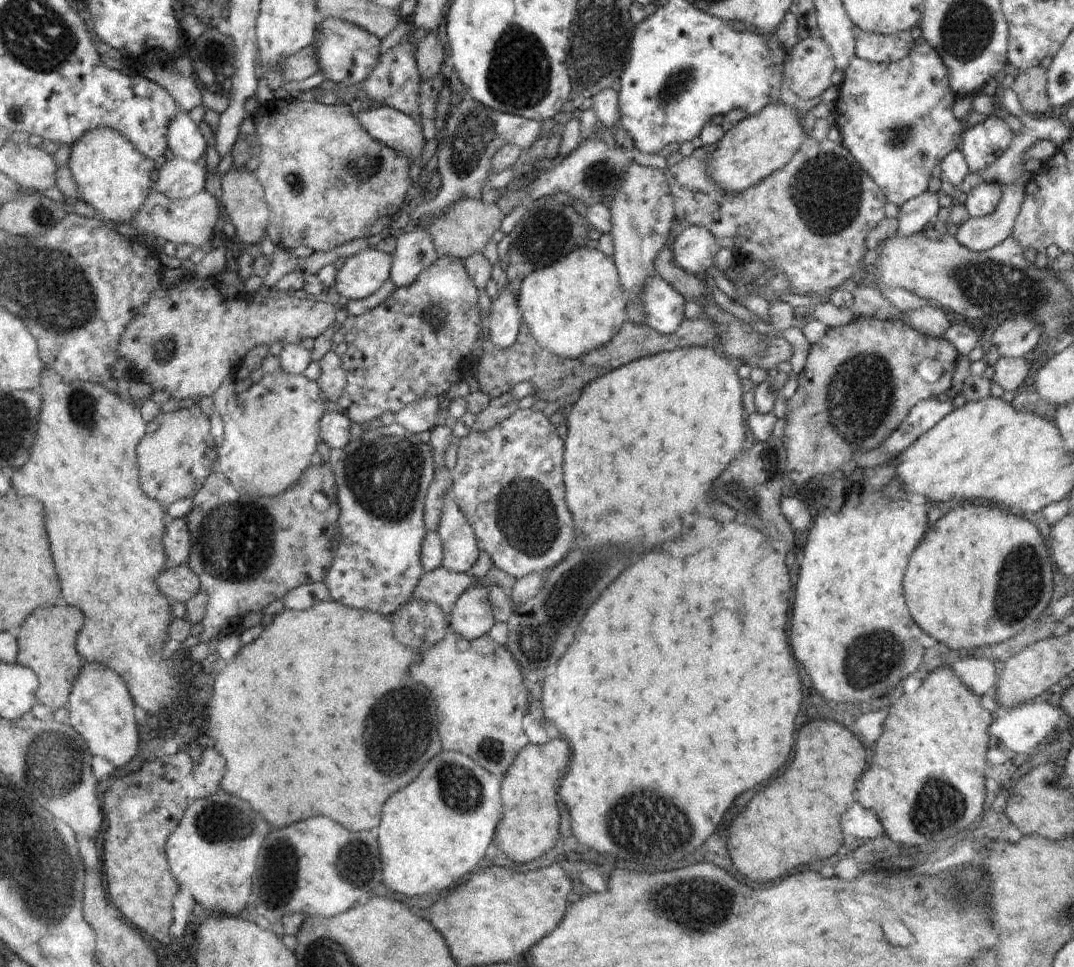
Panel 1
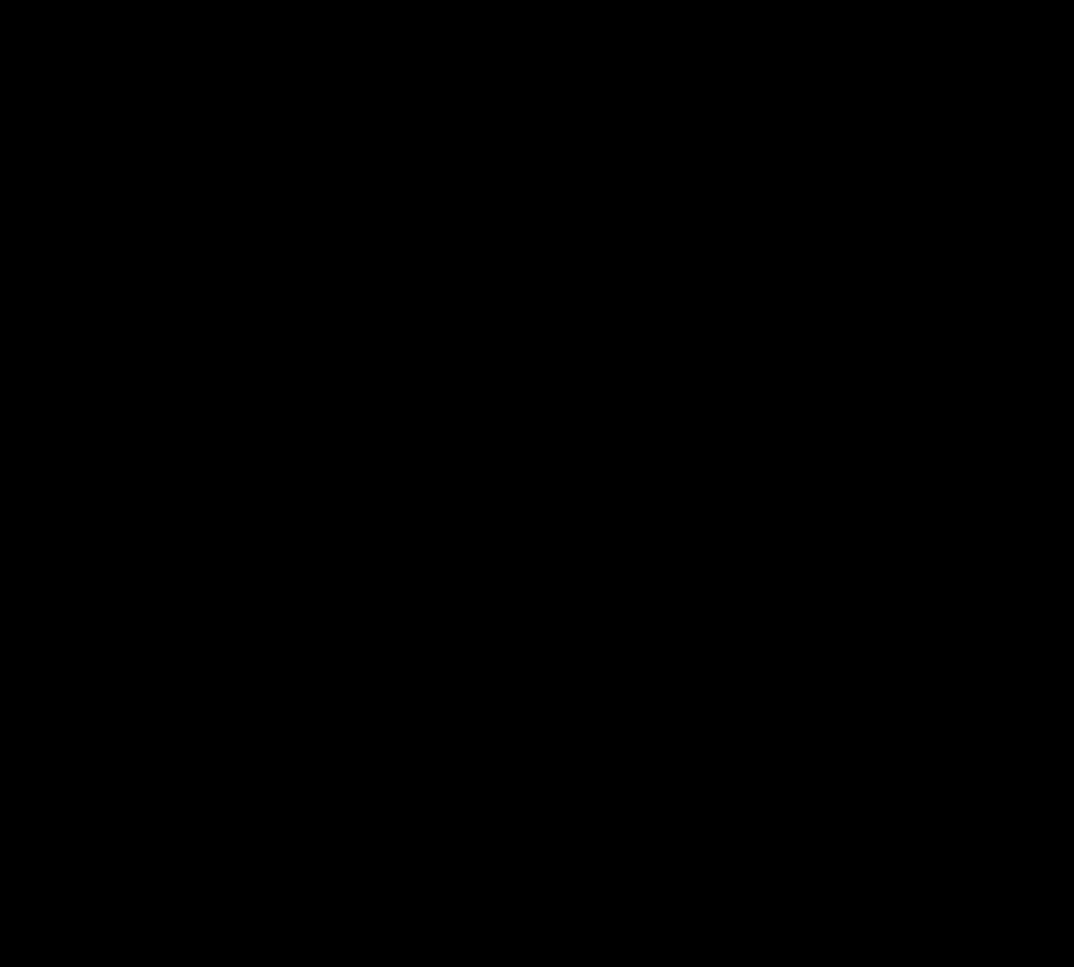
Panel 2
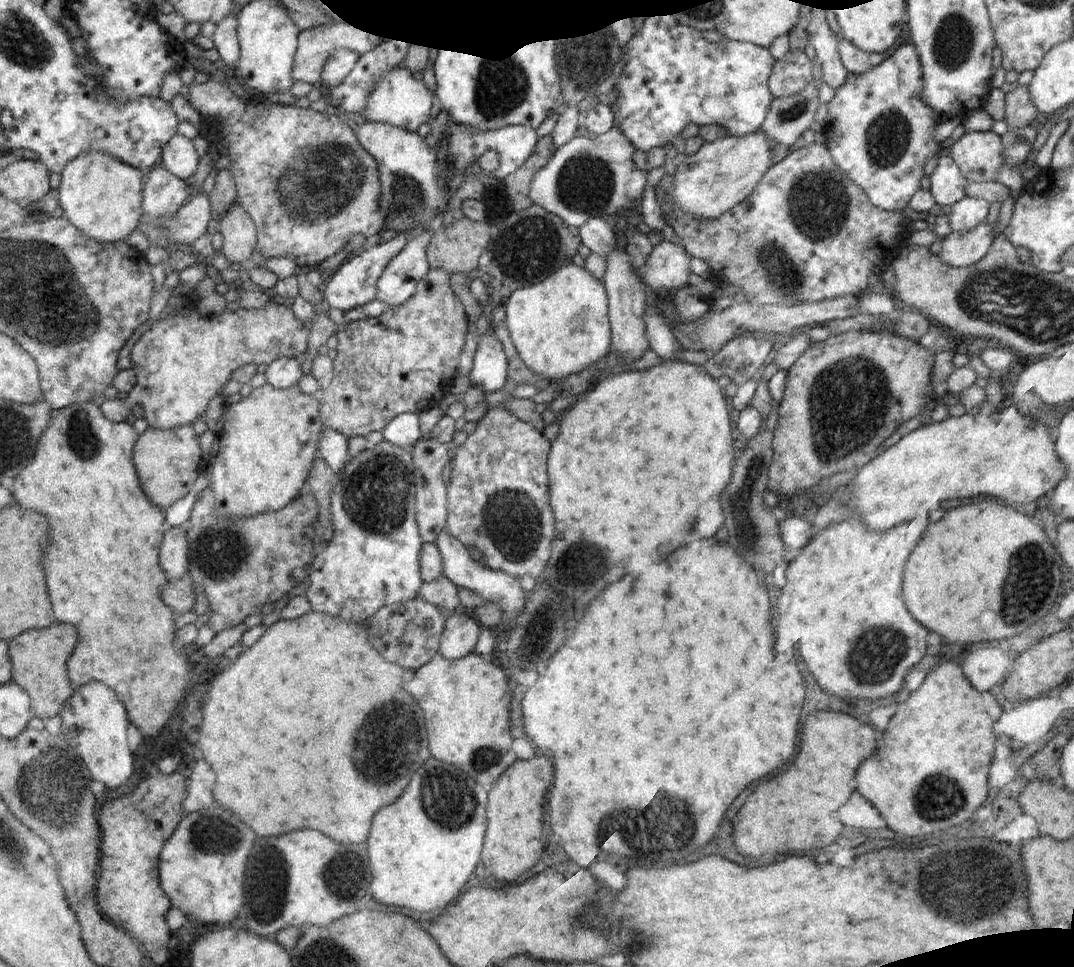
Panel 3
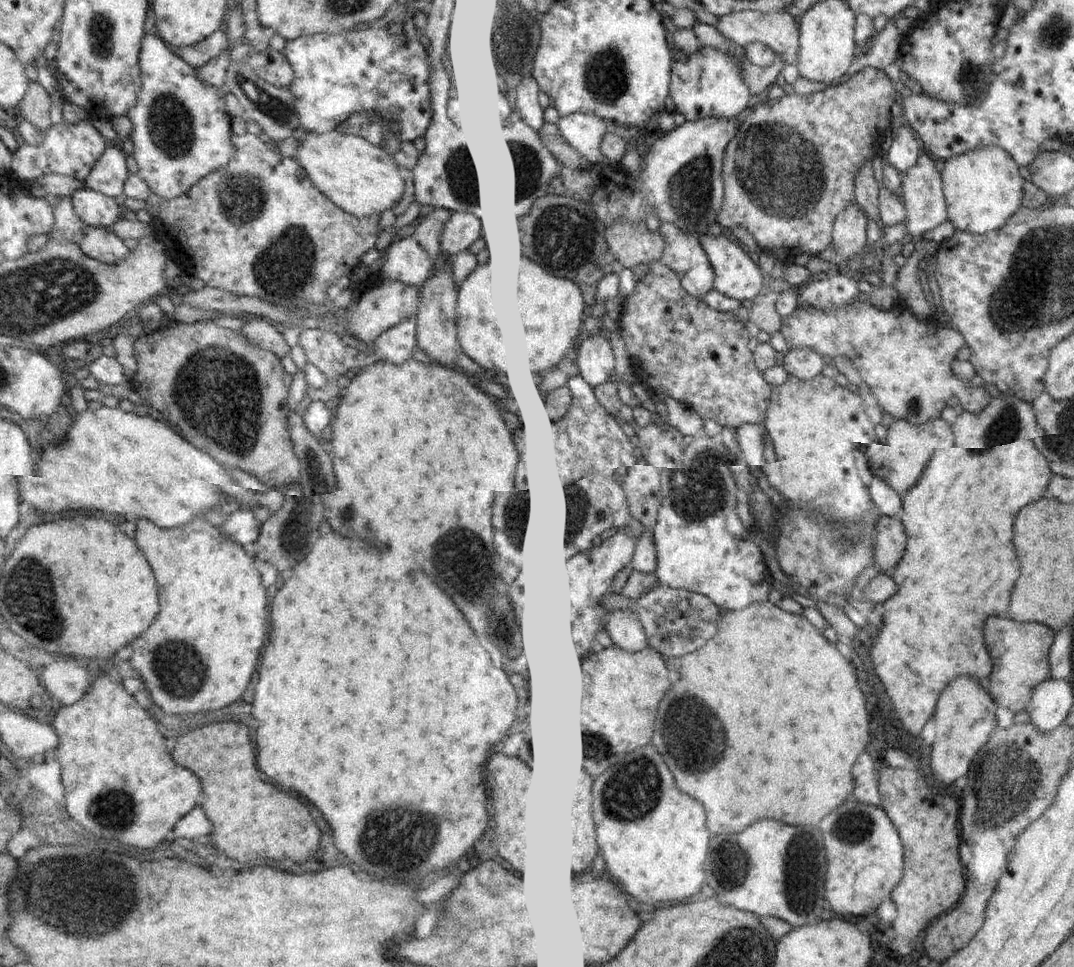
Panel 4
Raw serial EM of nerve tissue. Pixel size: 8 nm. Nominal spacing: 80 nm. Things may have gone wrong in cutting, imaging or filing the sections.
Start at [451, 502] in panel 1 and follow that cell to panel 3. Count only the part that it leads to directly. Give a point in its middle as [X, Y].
[495, 587]

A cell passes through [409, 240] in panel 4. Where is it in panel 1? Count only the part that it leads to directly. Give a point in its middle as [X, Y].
[695, 251]

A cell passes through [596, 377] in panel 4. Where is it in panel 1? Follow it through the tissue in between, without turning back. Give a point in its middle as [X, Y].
[504, 325]

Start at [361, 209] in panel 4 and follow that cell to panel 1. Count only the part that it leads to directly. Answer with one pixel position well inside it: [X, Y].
[748, 154]

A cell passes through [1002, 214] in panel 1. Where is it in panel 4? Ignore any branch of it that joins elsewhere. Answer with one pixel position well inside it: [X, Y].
[104, 245]

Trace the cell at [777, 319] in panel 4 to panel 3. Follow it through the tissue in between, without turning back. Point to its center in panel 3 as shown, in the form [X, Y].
[324, 329]

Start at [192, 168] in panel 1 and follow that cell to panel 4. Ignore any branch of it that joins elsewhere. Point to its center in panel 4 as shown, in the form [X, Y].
[921, 188]

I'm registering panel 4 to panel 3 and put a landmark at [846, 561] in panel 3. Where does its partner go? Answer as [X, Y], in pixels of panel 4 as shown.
[196, 552]

